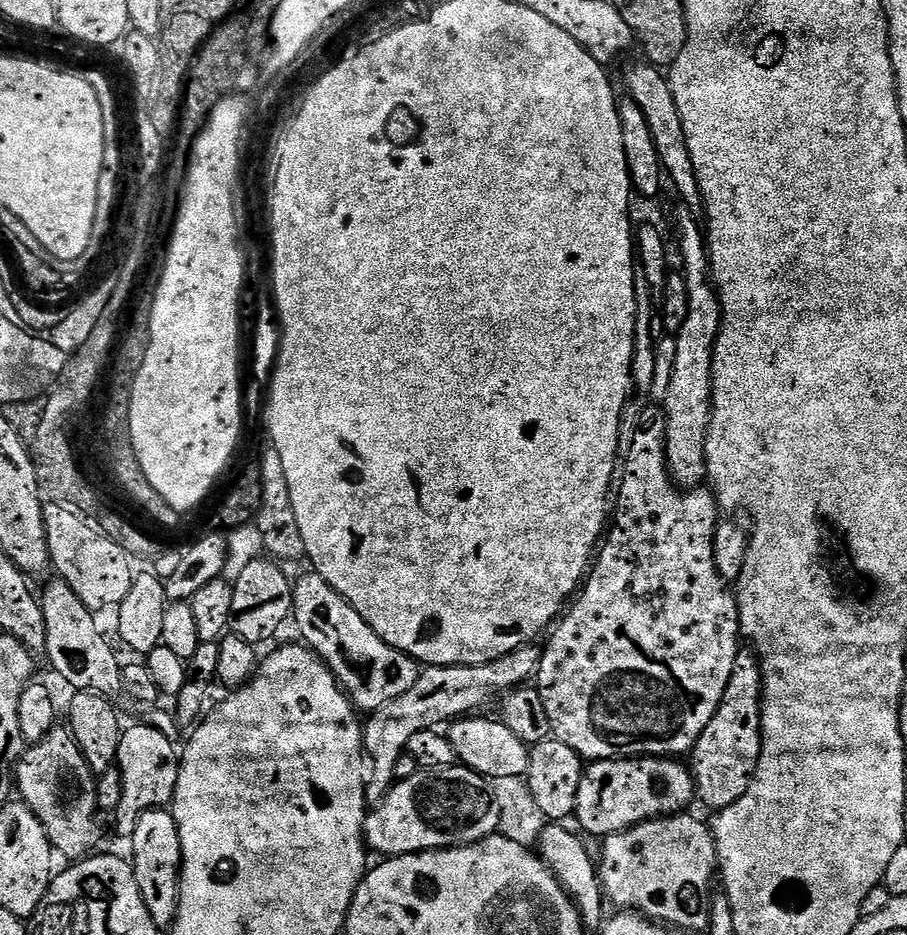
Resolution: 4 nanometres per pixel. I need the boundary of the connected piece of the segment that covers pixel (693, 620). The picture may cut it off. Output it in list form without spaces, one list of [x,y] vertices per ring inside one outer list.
[[[660,406],[645,407],[641,411],[640,420],[634,430],[634,442],[630,444],[630,450],[623,459],[622,473],[618,480],[618,491],[614,496],[614,515],[611,517],[606,539],[595,557],[594,565],[578,597],[563,613],[559,623],[551,629],[553,632],[548,645],[543,645],[534,686],[542,694],[542,703],[546,706],[546,714],[550,718],[552,736],[566,742],[566,746],[570,746],[570,750],[574,750],[585,761],[619,760],[641,756],[684,758],[691,753],[702,730],[710,726],[710,718],[714,718],[722,702],[722,694],[726,694],[726,682],[730,682],[730,674],[734,674],[734,662],[742,650],[736,594],[718,574],[718,566],[714,566],[714,534],[718,523],[718,505],[716,497],[707,487],[687,490],[677,488],[669,476],[666,462],[666,422],[663,407]]]

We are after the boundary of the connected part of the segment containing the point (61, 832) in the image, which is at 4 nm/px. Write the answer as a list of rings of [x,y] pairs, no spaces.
[[[64,726],[52,728],[46,738],[25,747],[14,769],[14,788],[18,796],[20,792],[19,799],[42,822],[53,849],[69,856],[72,862],[87,857],[100,840],[96,782],[74,734]]]

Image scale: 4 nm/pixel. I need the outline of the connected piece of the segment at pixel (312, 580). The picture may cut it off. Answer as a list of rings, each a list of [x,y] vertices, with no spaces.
[[[308,570],[297,580],[295,577],[292,616],[304,635],[303,643],[336,675],[336,681],[361,713],[370,714],[378,706],[386,706],[386,702],[398,698],[398,694],[406,694],[406,690],[418,682],[421,665],[378,638],[366,618],[362,618],[362,614],[358,614],[358,610],[354,610],[354,606],[350,606],[350,602],[346,602],[346,598],[342,598],[342,594],[338,594],[338,590],[315,570]]]

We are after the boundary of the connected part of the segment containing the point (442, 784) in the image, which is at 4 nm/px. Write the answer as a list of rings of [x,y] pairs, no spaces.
[[[453,766],[451,768],[434,768],[431,770],[417,770],[410,778],[396,780],[391,790],[386,794],[382,803],[375,805],[364,817],[364,842],[373,853],[377,852],[377,857],[391,858],[394,856],[409,856],[415,852],[434,852],[441,848],[463,848],[466,844],[477,844],[479,840],[484,840],[488,836],[497,835],[500,826],[500,807],[496,805],[496,795],[493,794],[489,781],[476,772],[471,772],[463,766]]]

